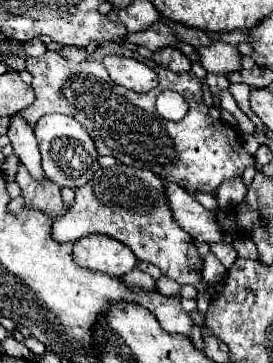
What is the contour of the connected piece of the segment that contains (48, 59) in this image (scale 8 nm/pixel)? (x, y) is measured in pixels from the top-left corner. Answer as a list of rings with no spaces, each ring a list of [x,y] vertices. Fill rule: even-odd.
[[[108,41],[96,47],[92,57],[84,59],[82,63],[72,63],[58,51],[46,51],[40,57],[28,59],[26,69],[34,77],[32,89],[36,99],[30,107],[20,111],[20,115],[30,123],[30,127],[34,127],[34,123],[48,113],[70,115],[88,131],[98,155],[112,155],[124,165],[148,169],[160,179],[172,181],[190,193],[212,193],[224,179],[242,175],[248,165],[254,165],[254,157],[244,151],[238,131],[222,119],[212,119],[208,115],[208,105],[202,97],[202,83],[192,71],[174,73],[154,65],[160,81],[158,87],[146,93],[136,93],[116,85],[108,77],[102,65],[102,57],[108,53],[134,57],[146,65],[154,65],[152,59],[144,59],[138,51],[128,51],[116,41]],[[166,89],[180,93],[188,101],[190,109],[186,119],[168,121],[158,115],[156,97]]]

